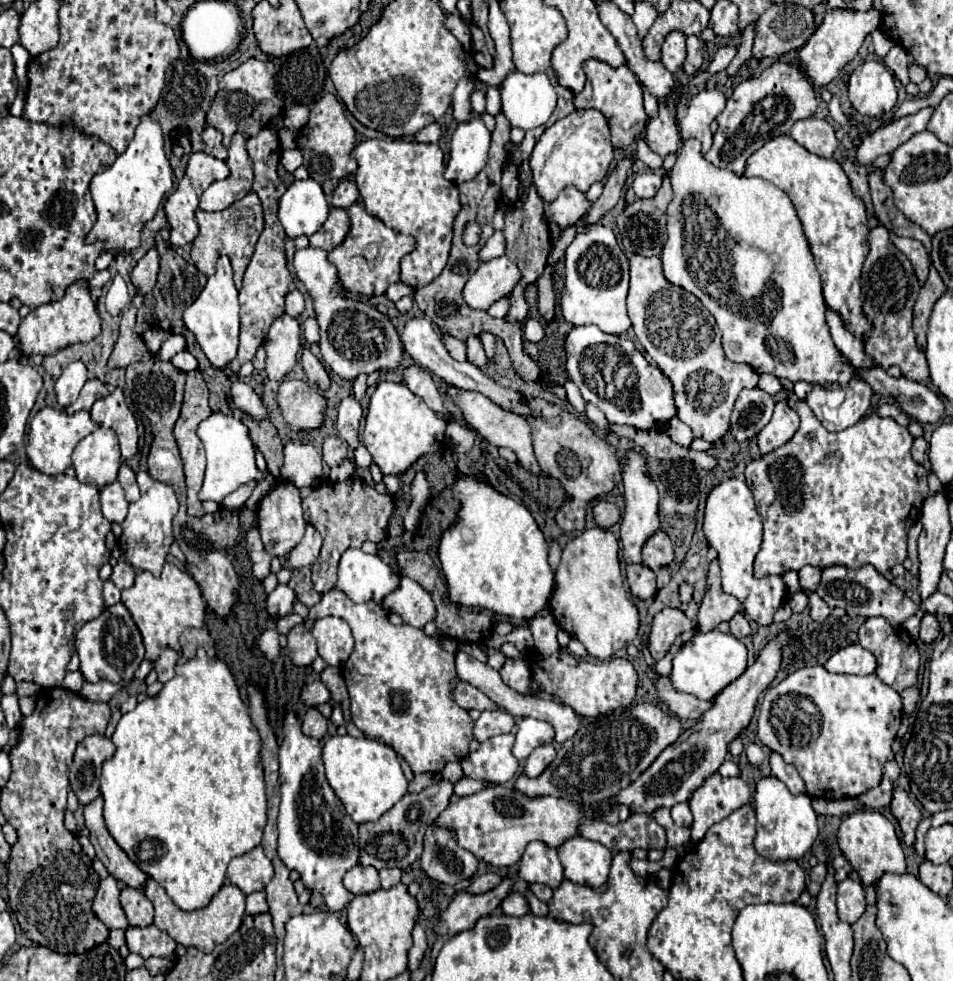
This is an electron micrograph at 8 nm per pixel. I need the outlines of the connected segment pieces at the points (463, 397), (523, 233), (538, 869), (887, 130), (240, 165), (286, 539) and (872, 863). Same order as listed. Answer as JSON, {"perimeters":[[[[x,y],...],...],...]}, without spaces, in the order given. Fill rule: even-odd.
{"perimeters":[[[[448,384],[448,386],[446,386],[446,394],[452,398],[456,410],[464,416],[464,420],[468,422],[470,428],[474,428],[474,430],[476,430],[482,438],[486,438],[490,444],[494,444],[494,446],[498,446],[498,448],[500,448],[500,446],[506,446],[506,448],[514,450],[516,456],[518,456],[518,462],[520,462],[526,470],[530,470],[532,474],[540,474],[540,466],[538,466],[538,462],[536,462],[536,458],[534,458],[534,452],[532,452],[532,432],[530,432],[532,428],[528,426],[526,418],[502,410],[502,408],[496,406],[488,396],[484,396],[484,394],[480,394],[480,392],[460,390],[458,386]]],[[[530,188],[530,196],[526,202],[516,202],[514,204],[514,212],[506,216],[506,226],[504,226],[504,236],[506,236],[506,256],[510,260],[514,260],[518,264],[518,268],[522,270],[522,280],[520,284],[514,288],[512,296],[512,308],[508,312],[508,320],[524,320],[526,312],[528,312],[528,302],[524,296],[524,290],[534,284],[538,280],[538,276],[544,272],[546,266],[546,258],[548,252],[552,248],[552,240],[550,240],[550,232],[548,232],[548,222],[544,218],[544,202],[540,200],[540,196],[536,194],[536,188]]],[[[530,842],[522,860],[520,860],[520,872],[518,876],[532,884],[546,884],[552,890],[556,890],[556,886],[560,886],[560,882],[564,880],[564,872],[562,872],[562,864],[556,856],[554,848],[548,848],[542,842]]],[[[922,108],[916,114],[898,118],[892,124],[878,128],[870,136],[866,136],[862,140],[862,144],[858,146],[856,162],[864,164],[864,166],[870,166],[880,154],[892,152],[892,150],[896,150],[896,146],[900,146],[908,138],[912,138],[912,134],[924,132],[926,124],[928,124],[928,120],[932,116],[932,112],[934,112],[934,108]]],[[[234,134],[232,144],[228,148],[230,176],[226,180],[214,182],[200,198],[200,208],[208,212],[220,212],[244,198],[252,190],[252,160],[246,152],[246,138],[242,134]]],[[[278,478],[274,488],[258,502],[258,530],[264,542],[264,548],[268,550],[270,556],[286,558],[288,550],[294,550],[300,544],[300,538],[304,536],[306,530],[306,520],[304,520],[304,508],[302,508],[302,496],[292,482]]],[[[862,810],[862,812],[856,812],[844,818],[838,828],[836,838],[838,838],[838,846],[842,854],[848,858],[848,862],[852,864],[854,872],[858,874],[864,886],[876,886],[876,878],[880,878],[880,874],[886,874],[886,872],[904,874],[906,872],[904,850],[894,832],[894,824],[888,818],[884,818],[880,812]]]]}

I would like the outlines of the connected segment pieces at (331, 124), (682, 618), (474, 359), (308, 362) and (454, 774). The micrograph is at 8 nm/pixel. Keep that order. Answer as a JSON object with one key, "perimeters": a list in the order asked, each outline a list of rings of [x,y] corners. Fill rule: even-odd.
{"perimeters":[[[[326,94],[310,112],[308,124],[298,132],[298,150],[304,156],[304,168],[310,172],[310,178],[316,182],[324,180],[342,180],[358,170],[356,160],[352,158],[352,150],[356,146],[356,132],[346,120],[342,104],[334,94]]],[[[666,608],[662,612],[658,612],[652,620],[652,628],[650,628],[650,636],[648,636],[648,650],[652,654],[654,660],[660,660],[668,654],[670,646],[674,644],[674,640],[682,634],[694,628],[694,622],[676,608]]],[[[470,336],[466,340],[466,348],[468,348],[468,360],[478,366],[478,368],[484,368],[488,364],[488,358],[484,354],[484,348],[482,348],[482,342],[478,340],[478,336]]],[[[308,348],[302,352],[302,362],[304,362],[304,372],[306,372],[308,380],[312,384],[316,384],[322,392],[328,392],[328,388],[330,388],[330,376],[324,370],[324,366],[320,364],[320,360]]],[[[448,762],[448,766],[444,766],[444,770],[442,770],[442,776],[450,782],[458,782],[464,776],[464,772],[460,768],[460,762]]]]}

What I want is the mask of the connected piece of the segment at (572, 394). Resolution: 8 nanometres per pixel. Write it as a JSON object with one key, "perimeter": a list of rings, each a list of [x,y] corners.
{"perimeter":[[[567,379],[565,388],[567,392],[567,398],[569,402],[571,403],[572,407],[577,412],[579,412],[579,414],[585,415],[586,414],[585,401],[583,400],[577,386],[572,381]]]}

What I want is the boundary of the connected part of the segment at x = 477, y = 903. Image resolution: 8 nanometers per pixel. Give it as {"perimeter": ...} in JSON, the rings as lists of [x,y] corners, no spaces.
{"perimeter":[[[504,878],[502,884],[498,884],[496,888],[484,894],[458,892],[450,902],[448,910],[440,916],[436,932],[452,936],[452,934],[470,930],[480,918],[492,914],[500,906],[500,902],[510,894],[512,886],[514,886],[514,880]]]}

